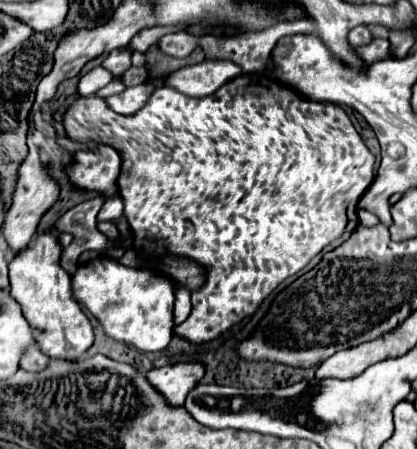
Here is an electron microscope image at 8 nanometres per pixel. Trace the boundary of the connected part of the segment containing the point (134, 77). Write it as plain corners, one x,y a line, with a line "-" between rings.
131,66
122,75
121,81
124,83
126,87
132,87
144,83
146,81
146,78
147,70
144,66
141,67

